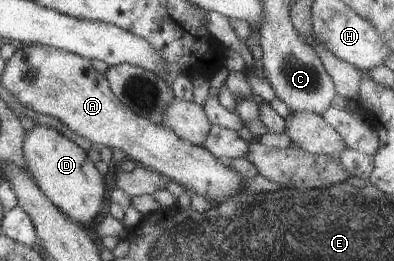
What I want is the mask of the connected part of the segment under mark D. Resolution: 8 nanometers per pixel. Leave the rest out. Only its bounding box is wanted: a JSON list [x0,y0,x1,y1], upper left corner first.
[23,124,105,231]

